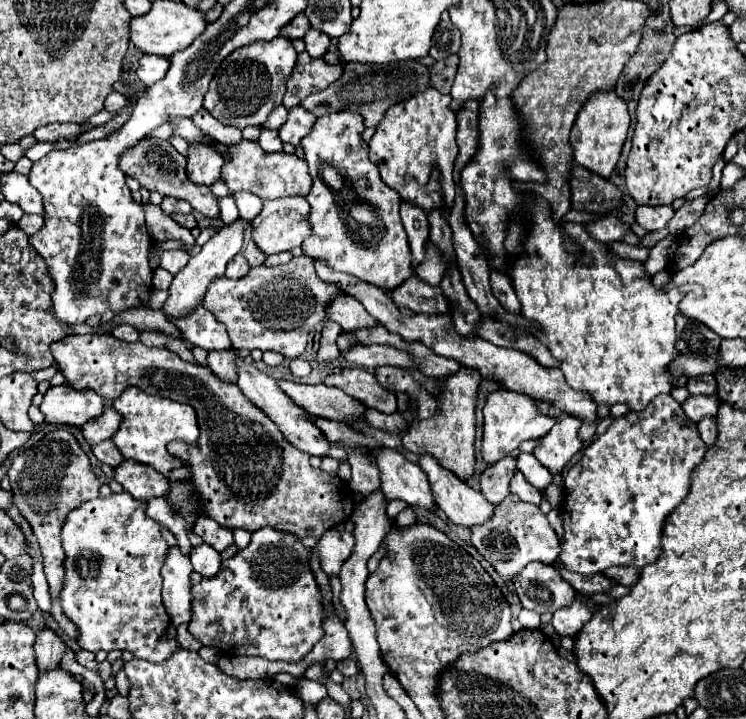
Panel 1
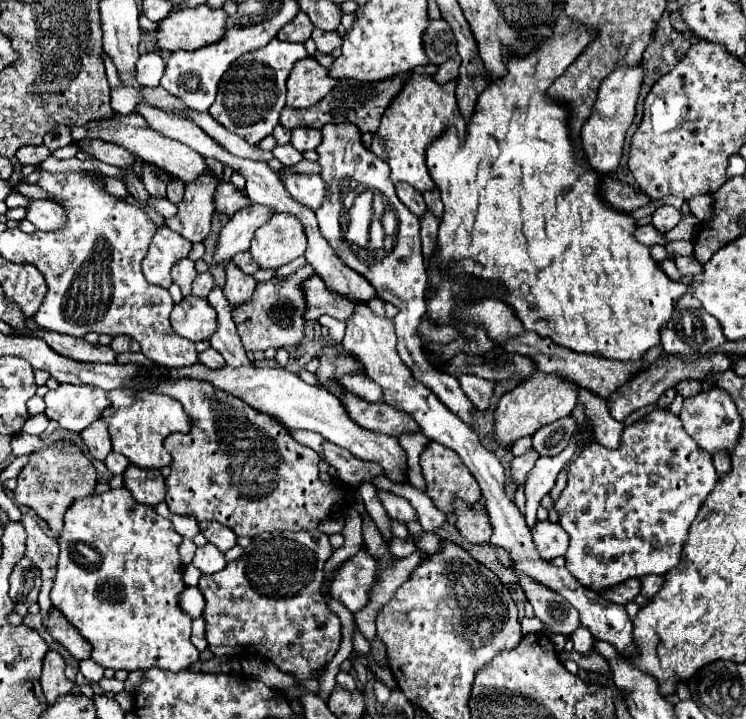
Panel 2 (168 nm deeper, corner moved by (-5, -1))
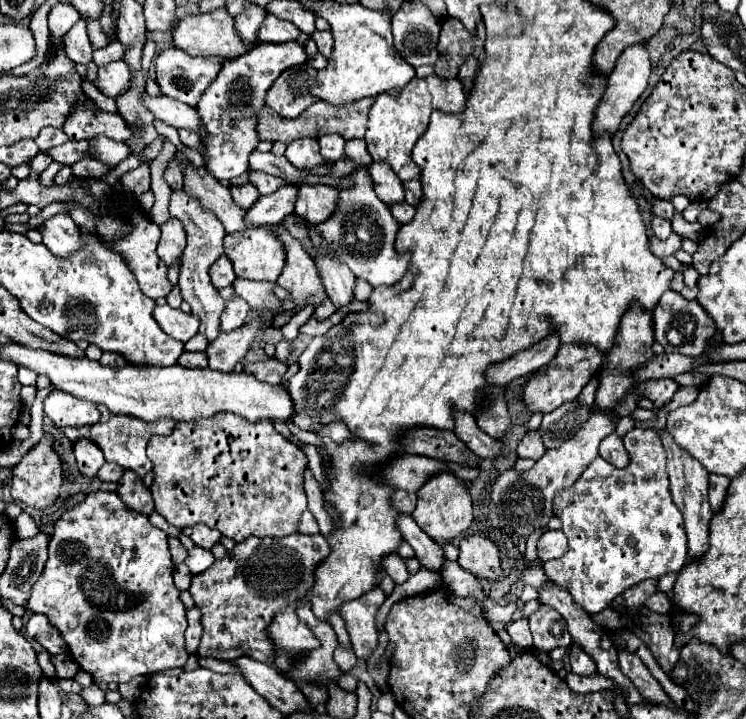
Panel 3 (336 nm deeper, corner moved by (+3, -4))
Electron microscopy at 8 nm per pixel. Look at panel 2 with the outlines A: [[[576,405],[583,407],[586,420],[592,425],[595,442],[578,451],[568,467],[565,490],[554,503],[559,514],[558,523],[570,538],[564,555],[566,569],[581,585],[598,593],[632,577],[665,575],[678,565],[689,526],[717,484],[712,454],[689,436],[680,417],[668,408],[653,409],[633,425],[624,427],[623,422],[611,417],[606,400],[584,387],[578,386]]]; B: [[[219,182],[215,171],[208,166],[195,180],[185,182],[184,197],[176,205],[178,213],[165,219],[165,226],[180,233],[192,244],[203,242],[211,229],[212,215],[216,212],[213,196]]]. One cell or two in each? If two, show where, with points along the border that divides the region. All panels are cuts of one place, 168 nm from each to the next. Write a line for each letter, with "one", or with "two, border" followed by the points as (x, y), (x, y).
A: two, border (624, 427), (620, 432), (619, 442), (614, 448), (609, 448), (599, 442), (595, 442)
B: one

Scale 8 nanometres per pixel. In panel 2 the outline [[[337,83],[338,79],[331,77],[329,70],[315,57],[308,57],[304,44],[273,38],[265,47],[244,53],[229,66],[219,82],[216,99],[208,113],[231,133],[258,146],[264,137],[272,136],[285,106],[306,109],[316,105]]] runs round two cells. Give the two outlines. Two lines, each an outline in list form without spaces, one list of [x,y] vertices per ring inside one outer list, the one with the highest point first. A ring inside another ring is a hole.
[[[273,38],[257,51],[244,53],[225,71],[209,116],[250,145],[258,146],[264,137],[272,136],[273,128],[280,124],[281,112],[286,106],[286,81],[297,61],[307,56],[304,44],[281,41],[279,38]]]
[[[306,57],[294,65],[286,81],[286,106],[306,109],[316,105],[335,88],[338,79],[331,77],[329,70],[319,64],[315,57]]]

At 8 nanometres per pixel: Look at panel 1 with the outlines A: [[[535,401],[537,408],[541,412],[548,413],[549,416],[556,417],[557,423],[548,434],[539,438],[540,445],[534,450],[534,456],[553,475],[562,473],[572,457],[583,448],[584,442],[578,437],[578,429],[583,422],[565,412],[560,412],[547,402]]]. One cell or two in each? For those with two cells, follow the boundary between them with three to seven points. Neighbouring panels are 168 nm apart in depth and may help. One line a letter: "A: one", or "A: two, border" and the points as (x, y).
A: one

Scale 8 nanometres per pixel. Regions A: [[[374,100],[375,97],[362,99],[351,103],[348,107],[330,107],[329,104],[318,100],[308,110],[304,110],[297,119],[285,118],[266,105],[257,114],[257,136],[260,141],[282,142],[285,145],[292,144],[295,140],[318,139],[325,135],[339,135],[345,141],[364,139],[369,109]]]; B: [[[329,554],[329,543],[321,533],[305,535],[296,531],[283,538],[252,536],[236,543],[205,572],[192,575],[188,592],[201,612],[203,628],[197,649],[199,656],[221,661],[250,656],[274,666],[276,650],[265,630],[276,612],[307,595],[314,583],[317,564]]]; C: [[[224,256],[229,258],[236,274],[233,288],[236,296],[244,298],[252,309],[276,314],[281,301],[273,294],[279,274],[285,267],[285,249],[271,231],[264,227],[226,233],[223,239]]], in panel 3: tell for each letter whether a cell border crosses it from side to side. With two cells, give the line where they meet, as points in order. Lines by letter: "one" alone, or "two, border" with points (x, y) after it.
A: one
B: one
C: two, border (236, 279), (248, 278), (275, 283)

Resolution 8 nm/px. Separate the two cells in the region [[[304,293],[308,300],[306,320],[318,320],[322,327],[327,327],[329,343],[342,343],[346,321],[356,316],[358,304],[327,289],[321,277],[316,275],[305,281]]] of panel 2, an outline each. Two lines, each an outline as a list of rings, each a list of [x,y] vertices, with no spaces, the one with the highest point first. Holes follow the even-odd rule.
[[[313,275],[305,281],[304,293],[308,300],[308,312],[305,314],[308,321],[317,321],[322,316],[330,316],[346,323],[356,316],[358,304],[327,289],[319,276]]]
[[[322,316],[318,323],[321,324],[322,327],[327,327],[329,330],[329,335],[327,341],[329,343],[342,343],[344,333],[346,330],[346,323],[338,321],[338,319],[334,319],[330,316]]]

